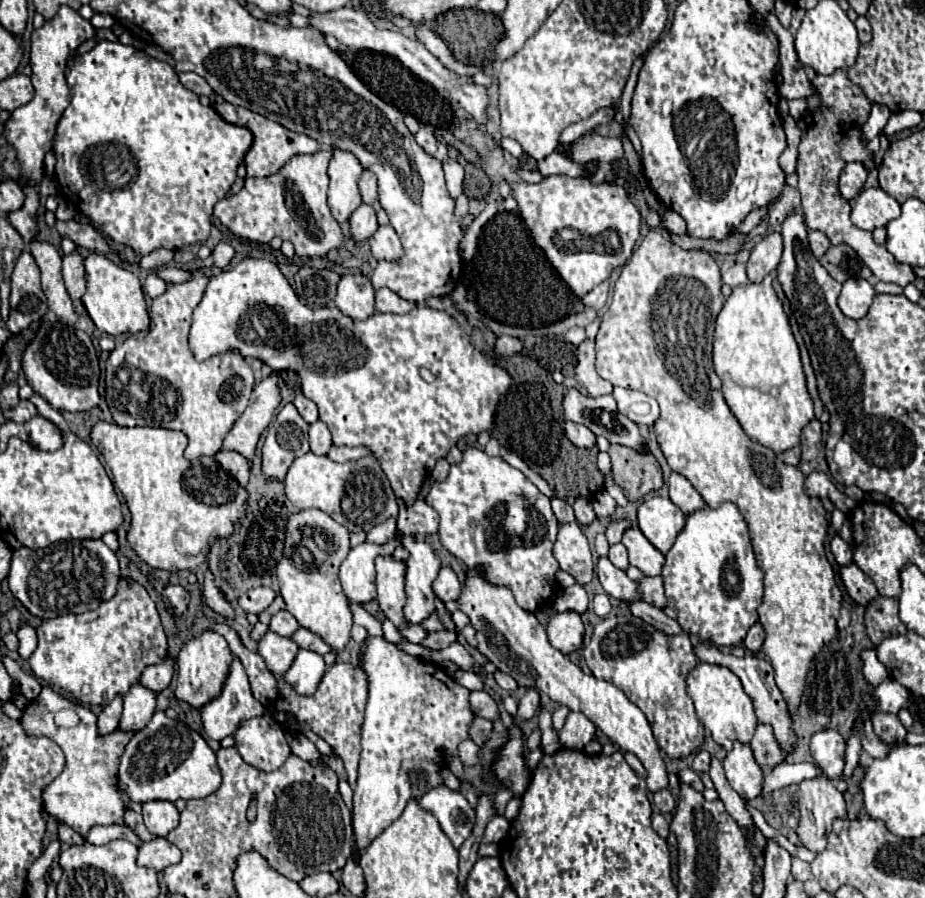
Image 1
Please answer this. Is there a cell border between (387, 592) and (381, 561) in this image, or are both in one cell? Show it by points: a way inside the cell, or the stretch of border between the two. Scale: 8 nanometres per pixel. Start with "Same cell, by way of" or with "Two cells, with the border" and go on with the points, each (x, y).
Same cell, by way of (384, 582)

